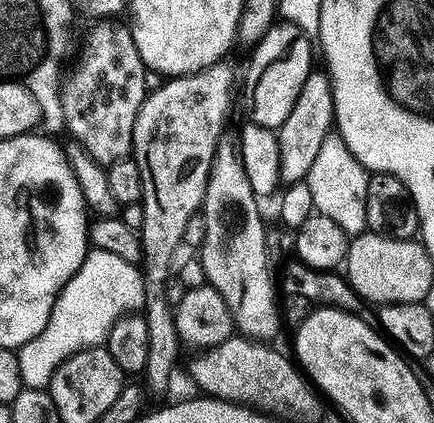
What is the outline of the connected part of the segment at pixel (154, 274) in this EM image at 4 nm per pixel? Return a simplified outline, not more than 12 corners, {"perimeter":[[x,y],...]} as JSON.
{"perimeter":[[232,71],[169,78],[132,134],[150,353],[160,395],[182,344],[164,282],[204,206]]}

